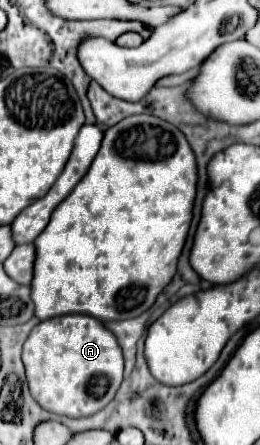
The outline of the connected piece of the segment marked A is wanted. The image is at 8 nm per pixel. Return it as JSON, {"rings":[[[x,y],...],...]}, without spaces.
{"rings":[[[68,314],[40,322],[24,342],[26,378],[36,402],[60,416],[82,418],[100,412],[122,382],[122,348],[112,332],[96,318]]]}

